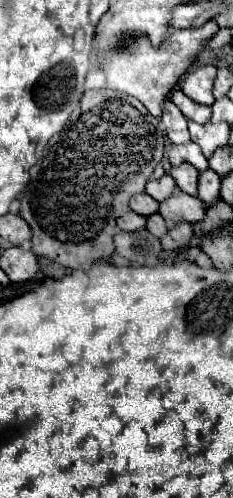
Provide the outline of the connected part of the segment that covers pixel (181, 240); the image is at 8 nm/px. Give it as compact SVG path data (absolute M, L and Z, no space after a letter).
M179 223L175 225L173 229L169 229L169 233L161 239L161 245L163 249L167 251L173 251L173 249L183 249L189 245L193 237L193 227L189 223Z

